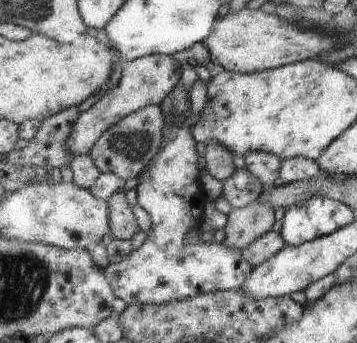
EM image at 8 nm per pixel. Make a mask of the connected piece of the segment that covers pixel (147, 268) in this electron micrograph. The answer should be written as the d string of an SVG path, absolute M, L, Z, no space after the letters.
M181 82L172 87L158 107L164 121L162 139L157 155L150 159L146 173L134 187L138 205L150 218L150 233L138 249L121 261L108 262L103 268L113 294L122 299L126 306L133 303L156 306L178 299L190 299L194 295L237 290L253 269L244 261L241 251L230 249L222 242L184 241L187 231L201 224L207 197L199 183L196 168L199 146L191 137L191 129L181 126L186 107L186 95Z

